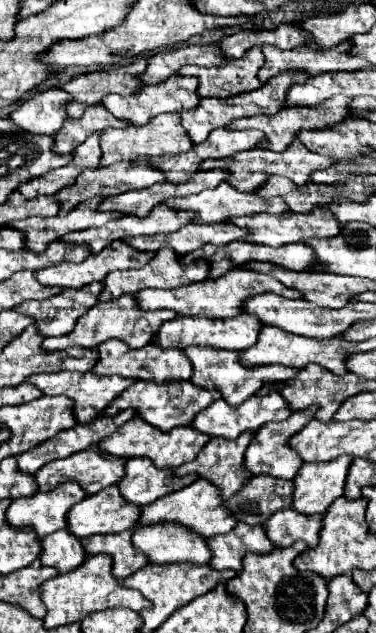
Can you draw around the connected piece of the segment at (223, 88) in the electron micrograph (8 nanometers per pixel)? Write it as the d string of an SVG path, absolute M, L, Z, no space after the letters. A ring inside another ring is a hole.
M252 48L240 60L228 60L218 68L192 68L192 74L200 78L200 96L206 98L230 98L262 86L258 70L264 66L262 48Z

